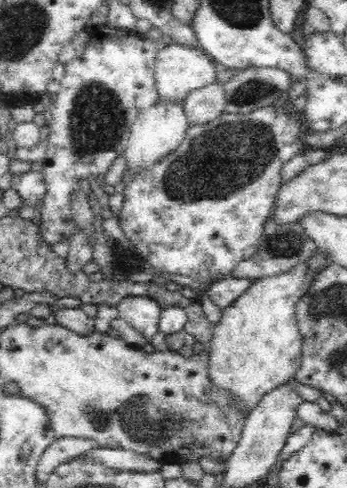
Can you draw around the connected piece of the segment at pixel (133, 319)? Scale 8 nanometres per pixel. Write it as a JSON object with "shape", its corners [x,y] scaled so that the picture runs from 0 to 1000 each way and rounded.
{"shape":[[[375,605],[349,613],[337,627],[346,650],[418,693],[432,695],[452,680],[464,633],[441,613]]]}

